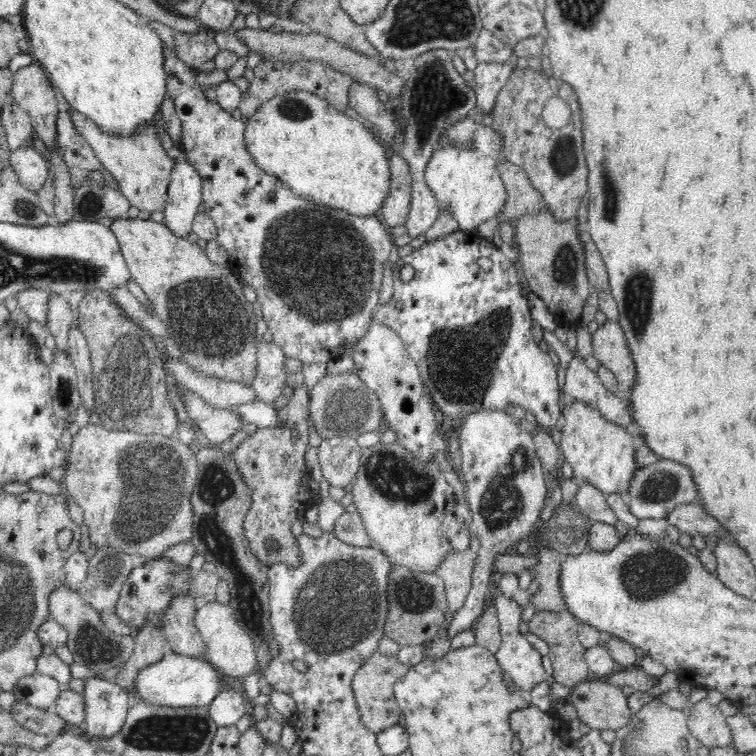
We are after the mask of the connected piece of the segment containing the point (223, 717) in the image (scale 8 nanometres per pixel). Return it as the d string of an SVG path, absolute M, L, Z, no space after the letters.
M224 690L212 702L209 712L214 722L220 726L236 725L236 722L250 711L244 693Z

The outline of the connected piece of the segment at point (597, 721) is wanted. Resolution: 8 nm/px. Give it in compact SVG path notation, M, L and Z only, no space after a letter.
M584 681L574 686L567 702L576 707L580 722L591 729L613 733L635 715L628 707L628 690L606 681Z

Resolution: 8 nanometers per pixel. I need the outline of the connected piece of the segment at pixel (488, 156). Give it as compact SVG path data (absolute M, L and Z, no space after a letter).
M480 124L473 136L474 149L457 148L457 146L443 146L435 149L430 162L426 166L424 177L428 187L434 191L440 212L447 210L458 222L459 230L472 231L475 226L486 222L504 210L507 192L501 171L497 165L506 160L503 155L502 135L492 126Z

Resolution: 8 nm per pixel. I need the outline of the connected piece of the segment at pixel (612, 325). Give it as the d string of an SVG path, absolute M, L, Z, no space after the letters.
M608 319L592 334L592 354L616 375L622 390L632 390L636 378L636 365L620 323Z

